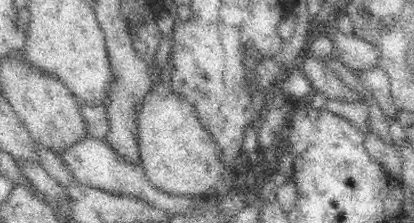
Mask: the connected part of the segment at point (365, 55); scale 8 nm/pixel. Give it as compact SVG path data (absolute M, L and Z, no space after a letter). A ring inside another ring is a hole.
M334 33L331 37L333 53L350 72L376 66L377 53L372 44L355 38L353 34L345 36Z

